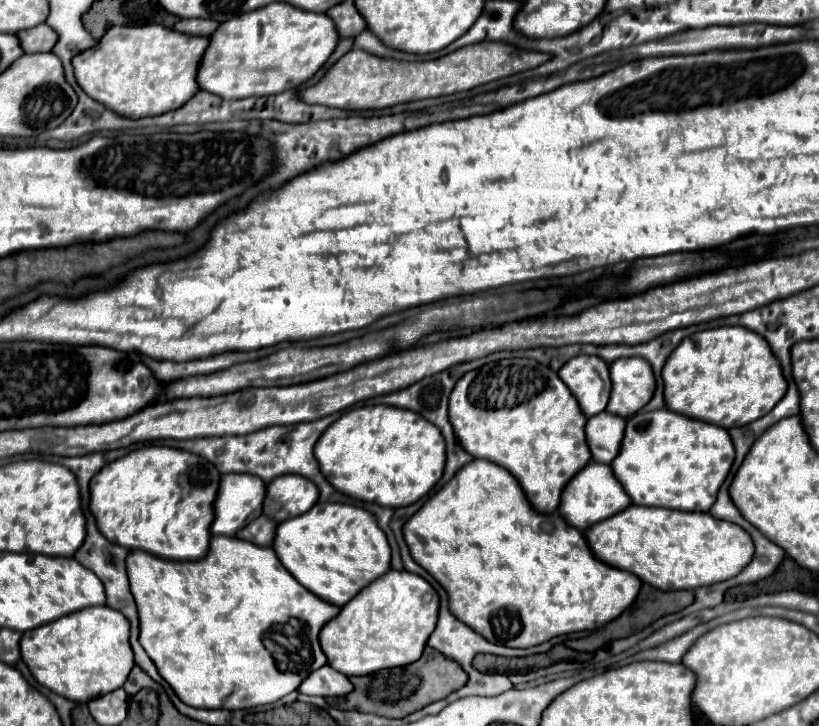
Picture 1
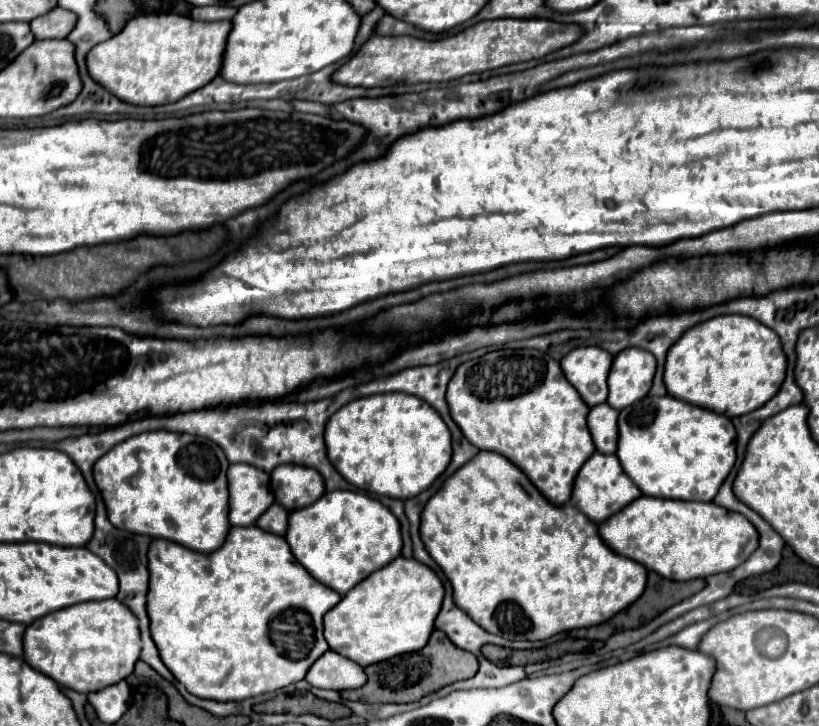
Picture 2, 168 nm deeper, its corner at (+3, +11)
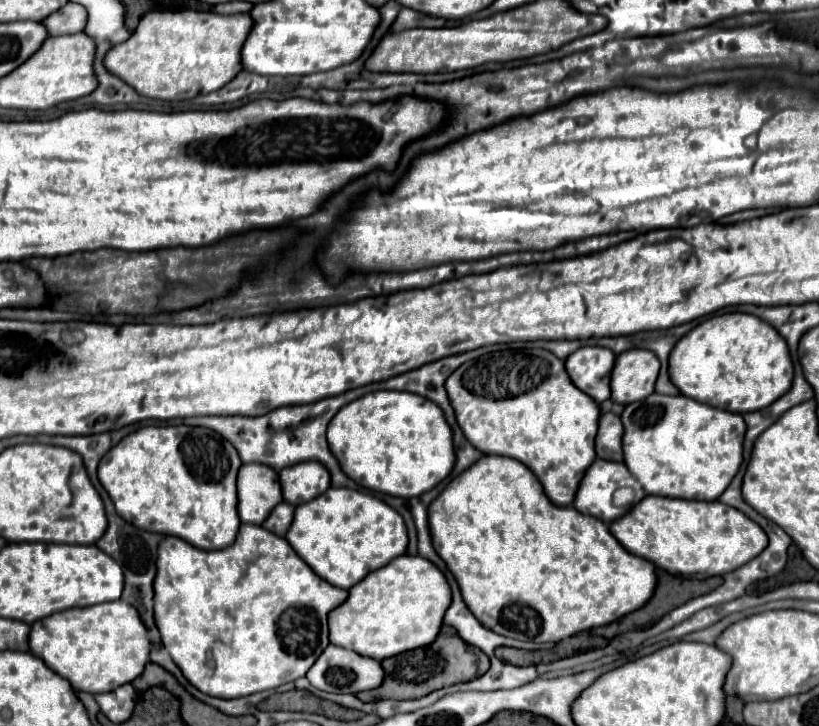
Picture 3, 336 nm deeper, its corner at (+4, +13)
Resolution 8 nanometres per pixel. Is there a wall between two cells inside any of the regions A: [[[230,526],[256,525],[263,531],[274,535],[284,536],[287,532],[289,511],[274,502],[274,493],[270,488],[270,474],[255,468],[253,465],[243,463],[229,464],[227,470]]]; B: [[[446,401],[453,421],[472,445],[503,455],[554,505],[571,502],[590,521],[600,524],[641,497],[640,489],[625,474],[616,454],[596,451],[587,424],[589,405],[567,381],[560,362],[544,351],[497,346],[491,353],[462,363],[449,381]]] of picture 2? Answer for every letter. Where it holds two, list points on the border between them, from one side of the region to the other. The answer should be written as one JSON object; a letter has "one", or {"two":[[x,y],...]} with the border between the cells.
{"A":{"two":[[274,502],[254,521],[254,524]]},"B":{"two":[[595,450],[574,476],[570,501]]}}

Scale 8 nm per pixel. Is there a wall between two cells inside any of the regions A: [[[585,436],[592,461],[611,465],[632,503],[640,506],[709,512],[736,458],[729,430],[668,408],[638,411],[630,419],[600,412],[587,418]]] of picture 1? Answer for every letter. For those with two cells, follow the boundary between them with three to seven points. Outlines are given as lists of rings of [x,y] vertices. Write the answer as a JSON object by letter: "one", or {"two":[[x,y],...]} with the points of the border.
{"A":{"two":[[627,419],[619,451],[610,462],[611,464]]}}

